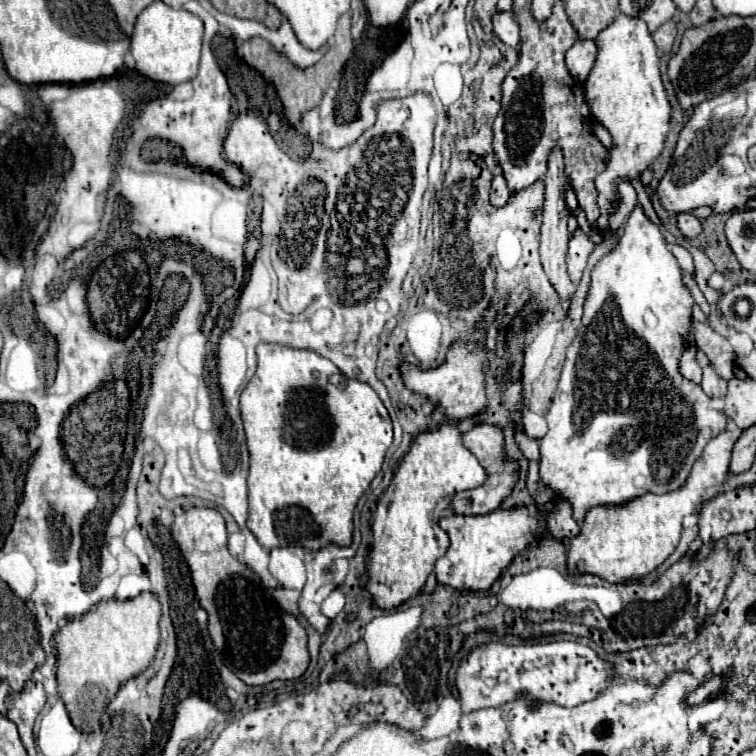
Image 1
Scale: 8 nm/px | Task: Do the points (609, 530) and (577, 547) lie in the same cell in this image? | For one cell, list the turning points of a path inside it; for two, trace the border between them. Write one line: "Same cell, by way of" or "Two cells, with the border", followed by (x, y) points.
Same cell, by way of (593, 534)

